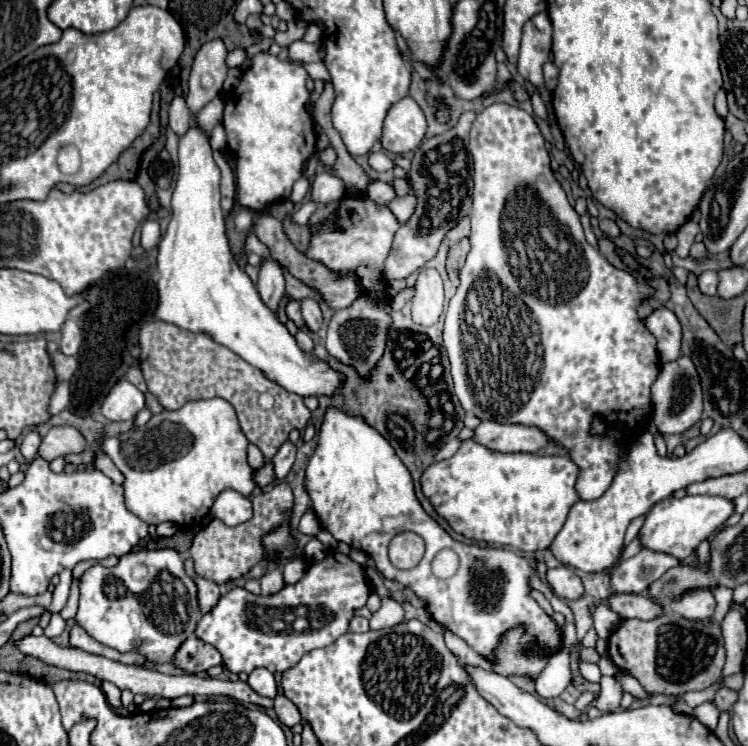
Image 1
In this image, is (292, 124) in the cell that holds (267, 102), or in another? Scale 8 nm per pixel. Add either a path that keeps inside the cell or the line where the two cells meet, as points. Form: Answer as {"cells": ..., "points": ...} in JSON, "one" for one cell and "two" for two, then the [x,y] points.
{"cells":"one","points":[[278,116]]}

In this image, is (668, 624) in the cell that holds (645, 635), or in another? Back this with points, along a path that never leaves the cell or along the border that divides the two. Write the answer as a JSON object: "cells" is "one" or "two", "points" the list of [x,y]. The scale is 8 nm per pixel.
{"cells":"one","points":[[657,622]]}

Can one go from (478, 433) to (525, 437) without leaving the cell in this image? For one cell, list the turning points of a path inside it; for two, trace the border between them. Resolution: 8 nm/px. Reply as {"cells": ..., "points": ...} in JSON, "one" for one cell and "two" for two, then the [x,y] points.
{"cells":"one","points":[[506,430]]}

